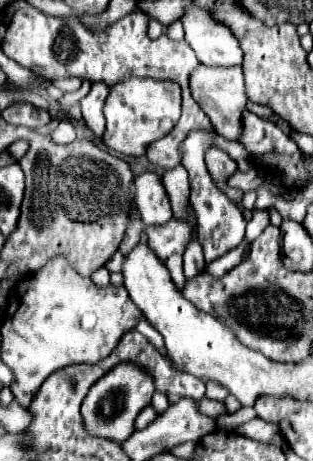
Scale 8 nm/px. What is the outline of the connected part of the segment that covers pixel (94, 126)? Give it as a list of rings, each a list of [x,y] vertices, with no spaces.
[[[94,83],[90,87],[90,93],[86,97],[82,97],[82,117],[84,117],[86,125],[94,131],[96,137],[102,137],[106,131],[102,105],[104,105],[104,99],[108,95],[108,89],[110,87],[106,83]]]

